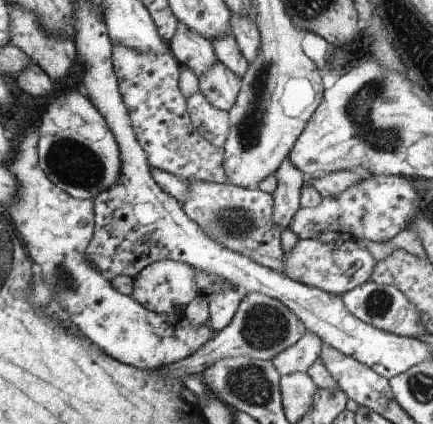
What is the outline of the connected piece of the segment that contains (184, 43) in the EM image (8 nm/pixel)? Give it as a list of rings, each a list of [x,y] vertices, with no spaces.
[[[179,22],[177,33],[171,39],[170,52],[176,58],[181,68],[186,67],[197,77],[201,77],[205,71],[209,71],[215,63],[219,63],[213,43],[187,29]]]

